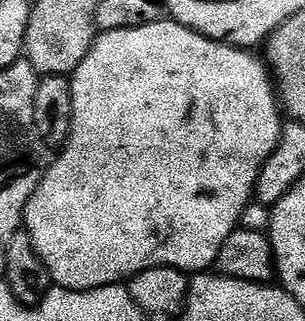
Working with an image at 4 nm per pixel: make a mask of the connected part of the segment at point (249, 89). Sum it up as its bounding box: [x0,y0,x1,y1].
[24,18,284,292]

